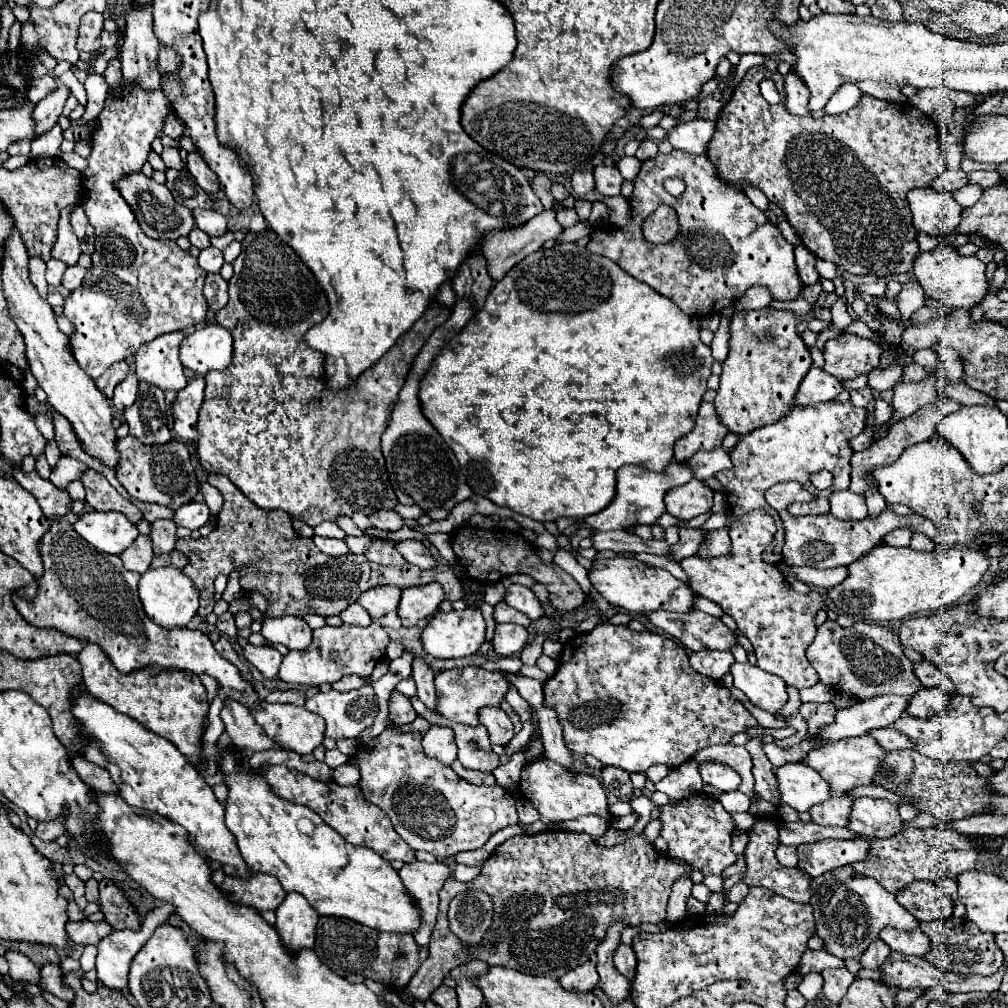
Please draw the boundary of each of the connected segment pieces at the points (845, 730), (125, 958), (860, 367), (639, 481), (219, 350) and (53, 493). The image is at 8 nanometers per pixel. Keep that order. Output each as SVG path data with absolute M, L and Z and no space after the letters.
M881 695L869 701L859 701L847 709L839 709L835 721L823 725L817 735L809 735L817 747L825 747L837 743L839 739L865 735L873 729L891 727L905 711L907 699L899 699L899 695Z
M163 903L161 909L153 909L147 913L143 929L141 931L113 931L111 935L103 937L97 945L97 977L107 989L123 991L129 985L129 967L137 951L143 947L143 943L153 935L155 927L161 925L169 913L173 913L173 907L169 903Z
M839 335L825 343L825 371L839 379L855 379L879 363L881 347L859 335Z
M673 461L669 467L661 473L649 471L639 465L625 465L617 471L617 495L615 499L599 513L585 517L585 523L591 525L597 531L613 531L613 529L627 529L637 523L649 523L653 525L663 513L665 513L665 493L673 487L685 485L693 479L691 467L687 467L687 461Z
M207 323L189 333L181 343L181 363L195 373L205 375L211 369L223 369L231 363L233 337L219 323Z
M15 467L11 473L13 473L13 479L37 499L37 503L43 509L43 515L47 519L65 517L71 511L71 505L73 505L71 495L65 489L55 487L51 481L41 479L37 475L37 471L31 471L25 475L21 467Z

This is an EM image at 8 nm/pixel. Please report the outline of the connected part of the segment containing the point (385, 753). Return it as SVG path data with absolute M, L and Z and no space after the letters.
M385 729L379 737L359 745L359 751L355 757L357 757L359 769L361 769L359 785L361 785L365 799L375 803L389 815L395 831L415 851L429 851L437 857L457 855L461 851L471 851L471 849L483 847L487 843L487 839L491 837L491 833L495 833L507 825L519 823L515 799L507 789L471 785L469 781L461 779L451 767L429 759L421 749L421 733L419 731L403 735L403 733Z

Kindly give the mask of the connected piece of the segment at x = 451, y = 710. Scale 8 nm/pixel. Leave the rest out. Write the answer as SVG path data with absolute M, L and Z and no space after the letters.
M481 667L441 671L435 677L435 687L437 687L437 711L449 721L463 723L463 725L479 725L479 709L501 707L501 701L509 691L509 683L501 673L485 671Z

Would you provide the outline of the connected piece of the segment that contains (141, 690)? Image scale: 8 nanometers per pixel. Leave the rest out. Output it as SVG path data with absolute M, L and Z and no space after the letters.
M85 641L85 649L77 655L77 659L83 667L83 685L89 689L93 697L111 705L117 713L123 713L139 721L149 731L169 739L189 759L189 763L197 765L203 759L201 735L209 703L205 687L201 685L195 673L163 669L159 665L149 665L143 669L135 669L131 673L121 673L103 653L103 649L89 641Z

